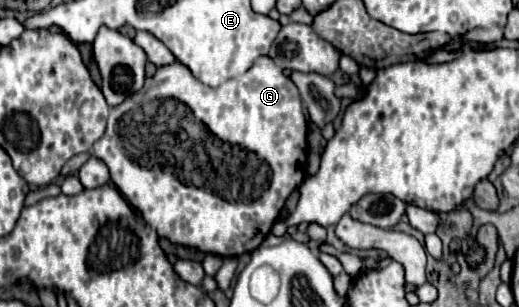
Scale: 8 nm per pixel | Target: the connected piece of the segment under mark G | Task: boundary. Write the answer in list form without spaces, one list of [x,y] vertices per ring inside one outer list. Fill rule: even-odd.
[[[270,57],[256,59],[254,65],[244,75],[228,79],[226,83],[222,83],[218,87],[208,87],[208,85],[200,83],[188,71],[188,67],[184,67],[182,63],[158,67],[156,75],[146,79],[144,87],[136,95],[130,95],[128,99],[124,99],[122,105],[112,107],[106,133],[94,143],[94,155],[108,165],[110,177],[114,181],[116,189],[130,201],[130,205],[134,205],[140,211],[144,221],[152,229],[156,229],[160,237],[166,237],[170,243],[176,243],[176,245],[194,247],[194,249],[200,249],[204,253],[214,253],[214,255],[222,255],[222,257],[238,257],[242,253],[250,253],[264,241],[264,237],[270,233],[280,209],[284,207],[286,197],[296,187],[300,187],[300,183],[306,177],[306,151],[308,151],[306,117],[302,111],[300,93],[296,91],[296,85],[282,73],[282,69],[276,67],[276,63],[272,63]],[[178,173],[184,173],[184,183],[180,183],[176,179]]]

